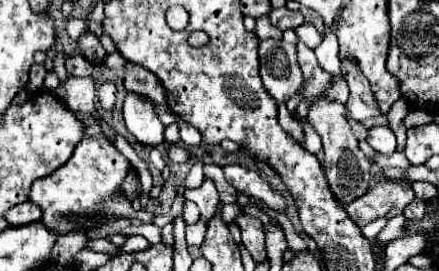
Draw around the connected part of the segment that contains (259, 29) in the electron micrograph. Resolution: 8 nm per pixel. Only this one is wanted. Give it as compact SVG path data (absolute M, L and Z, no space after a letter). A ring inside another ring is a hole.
M259 17L257 21L255 21L255 35L261 39L261 41L265 41L265 39L281 39L281 31L279 29L275 29L271 23L269 23L269 19L267 17Z

